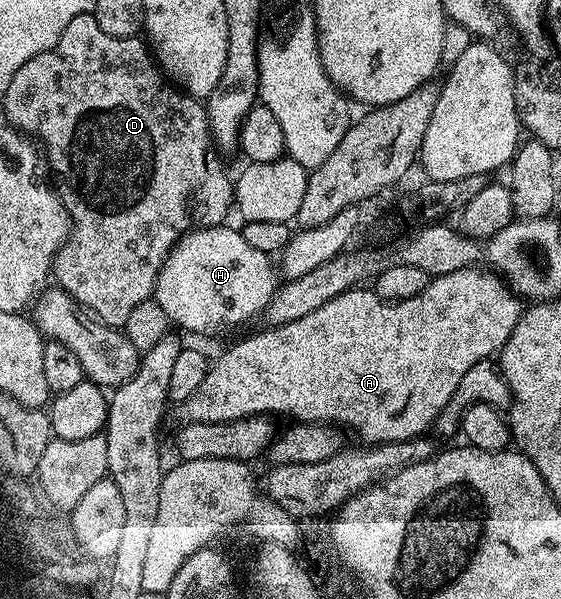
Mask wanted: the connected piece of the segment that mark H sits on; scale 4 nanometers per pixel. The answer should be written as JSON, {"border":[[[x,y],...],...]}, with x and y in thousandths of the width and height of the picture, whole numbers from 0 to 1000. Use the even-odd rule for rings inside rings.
{"border":[[[373,379],[371,394],[351,384],[337,386],[285,442],[275,497],[312,546],[316,541],[335,554],[396,554],[428,533],[465,523],[492,489],[494,442],[487,429],[453,417],[419,379],[399,379]]]}

